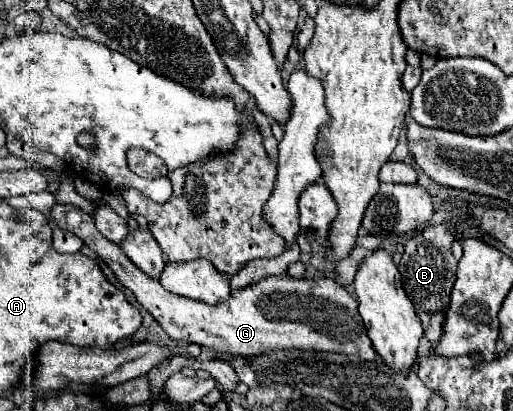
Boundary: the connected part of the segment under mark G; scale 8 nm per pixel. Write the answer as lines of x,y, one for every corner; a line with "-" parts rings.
55,204
51,208
53,222
79,236
89,250
93,250
117,276
117,280
129,288
137,302
159,322
165,334
177,342
193,342
215,352
227,352
235,356
253,356
269,350
317,350
317,352
343,352
357,354
363,360
375,360
377,354
367,338
367,330
357,312
357,300
333,278
291,278
269,276
261,282
237,290
223,304
201,304
167,292
159,280
145,276
123,250
109,242
93,222
93,216
77,206

